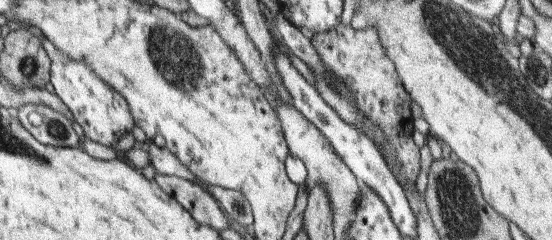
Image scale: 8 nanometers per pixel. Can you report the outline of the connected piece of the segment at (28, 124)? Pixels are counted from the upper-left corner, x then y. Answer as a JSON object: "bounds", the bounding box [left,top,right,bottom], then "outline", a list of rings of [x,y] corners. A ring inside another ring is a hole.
{"bounds":[19,103,78,147],"outline":[[[28,103],[19,109],[20,123],[43,144],[77,147],[78,137],[71,122],[44,104]]]}

